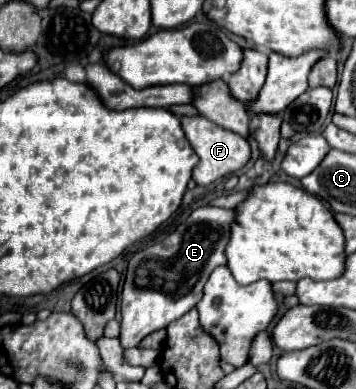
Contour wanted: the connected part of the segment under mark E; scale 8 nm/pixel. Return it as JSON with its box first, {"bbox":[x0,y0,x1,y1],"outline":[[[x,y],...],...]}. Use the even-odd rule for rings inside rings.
{"bbox":[121,206,235,348],"outline":[[[201,206],[189,214],[163,242],[137,252],[127,266],[121,294],[121,346],[135,348],[139,342],[173,320],[187,314],[203,296],[203,286],[217,266],[227,264],[225,246],[235,224],[235,210]]]}

